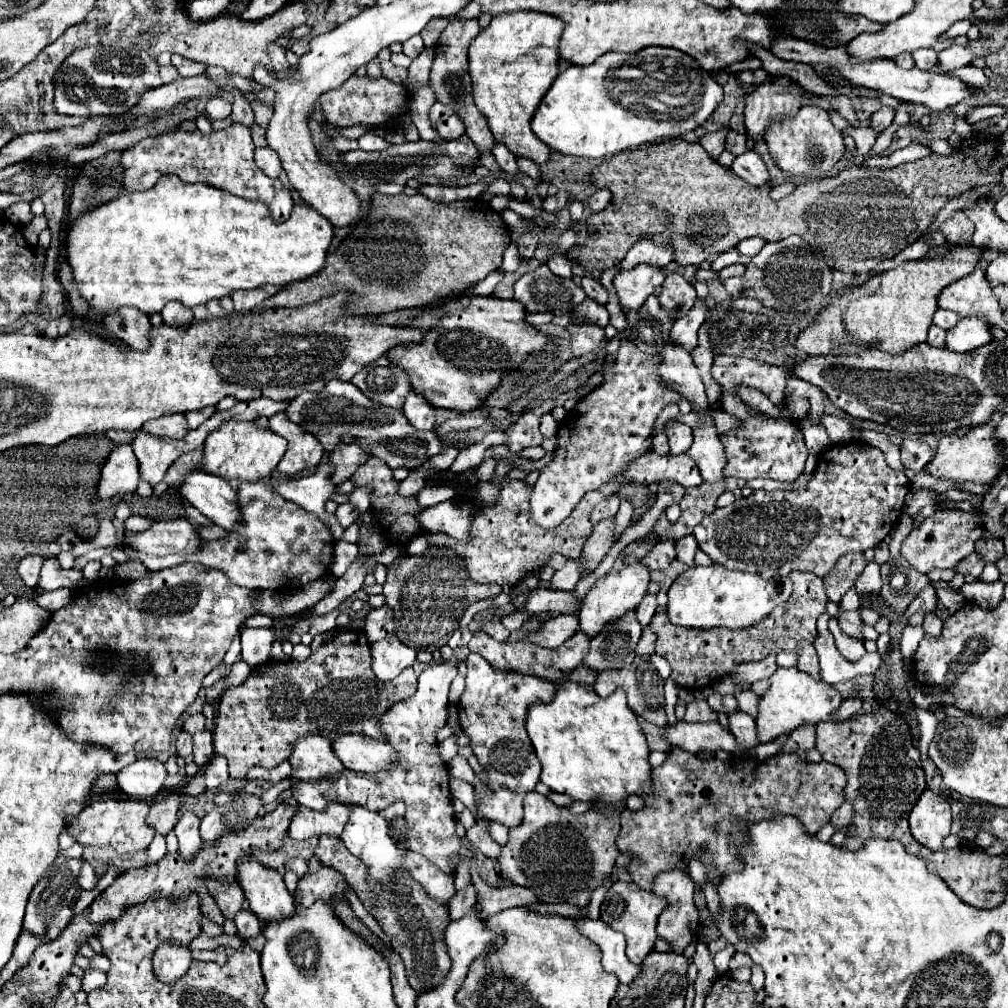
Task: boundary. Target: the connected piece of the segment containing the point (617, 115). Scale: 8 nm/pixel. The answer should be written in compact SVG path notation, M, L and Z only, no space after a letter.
M645 47L637 53L605 53L593 65L571 65L551 85L531 121L533 133L553 151L577 157L611 157L625 149L661 141L663 137L679 137L701 127L723 101L723 87L699 63L665 47Z

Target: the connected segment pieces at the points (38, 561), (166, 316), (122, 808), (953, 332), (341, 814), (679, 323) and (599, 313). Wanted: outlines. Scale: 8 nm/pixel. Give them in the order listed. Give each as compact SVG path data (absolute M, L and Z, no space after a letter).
M31 555L31 557L21 559L17 571L19 571L19 577L21 577L23 585L27 585L27 587L35 587L37 585L41 565L43 565L43 557L39 557L39 555Z
M171 301L165 305L165 309L161 311L163 315L163 321L171 327L189 327L195 323L195 317L193 317L193 311L189 307L185 307L183 303L179 301Z
M97 801L87 805L77 817L73 817L67 823L69 835L79 843L79 845L91 845L91 847L107 847L111 845L119 855L133 853L133 851L143 851L149 847L149 843L155 837L155 831L145 823L149 805L145 801Z
M965 317L953 329L947 331L945 347L955 353L965 353L965 351L981 347L989 341L993 341L989 323L981 317Z
M331 803L325 811L311 811L307 807L299 807L299 813L291 819L289 837L295 841L321 835L339 839L349 815L351 815L349 807L341 803Z
M697 301L695 307L681 319L675 321L671 329L671 343L685 347L685 351L693 351L697 347L697 331L705 323L705 303Z
M585 299L571 315L571 323L597 323L601 329L609 325L609 313L605 305L599 305L593 299Z

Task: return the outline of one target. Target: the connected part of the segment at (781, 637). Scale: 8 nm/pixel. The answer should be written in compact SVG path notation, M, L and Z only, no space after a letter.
M793 571L788 577L793 583L791 597L787 599L787 603L779 605L767 619L763 619L755 627L735 629L735 631L723 627L713 631L699 631L699 629L675 627L667 619L667 613L655 613L649 625L657 635L655 653L669 661L673 669L671 679L675 679L681 687L689 691L699 691L717 683L723 675L729 675L729 669L735 669L739 663L759 661L765 659L769 653L779 653L787 649L797 653L799 671L807 671L811 677L821 681L819 657L813 643L817 639L817 629L815 629L817 617L825 611L825 605L829 601L825 595L825 585L821 577L811 573Z

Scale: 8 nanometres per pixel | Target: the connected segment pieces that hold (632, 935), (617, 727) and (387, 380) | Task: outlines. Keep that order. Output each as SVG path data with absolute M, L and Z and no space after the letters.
M617 881L609 887L609 891L605 893L605 899L601 903L601 915L599 919L603 923L607 923L609 927L613 927L615 931L621 931L627 939L627 957L631 963L641 965L641 961L645 959L647 953L653 951L653 945L657 941L657 917L661 915L661 911L667 907L667 901L651 891L645 891L641 887L637 887L635 883L623 883Z
M565 683L559 687L551 703L537 703L529 709L527 733L541 763L541 781L555 793L565 793L577 801L593 801L603 805L619 805L629 795L647 801L651 795L651 765L647 739L639 727L635 713L627 705L627 697L617 689L611 697L601 699L583 683Z
M385 355L355 373L351 383L359 391L363 391L363 395L367 395L371 401L395 409L401 409L403 399L407 397L407 393L411 393L409 377L399 367L391 365Z

